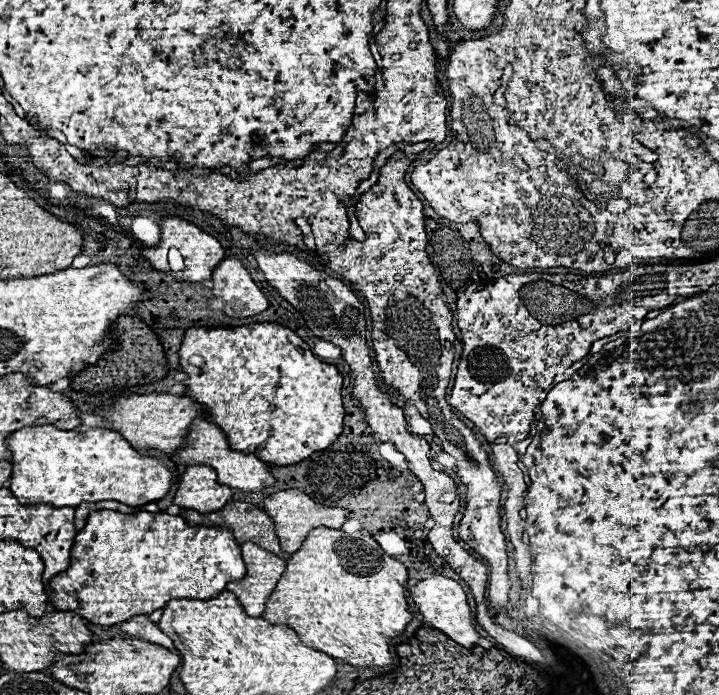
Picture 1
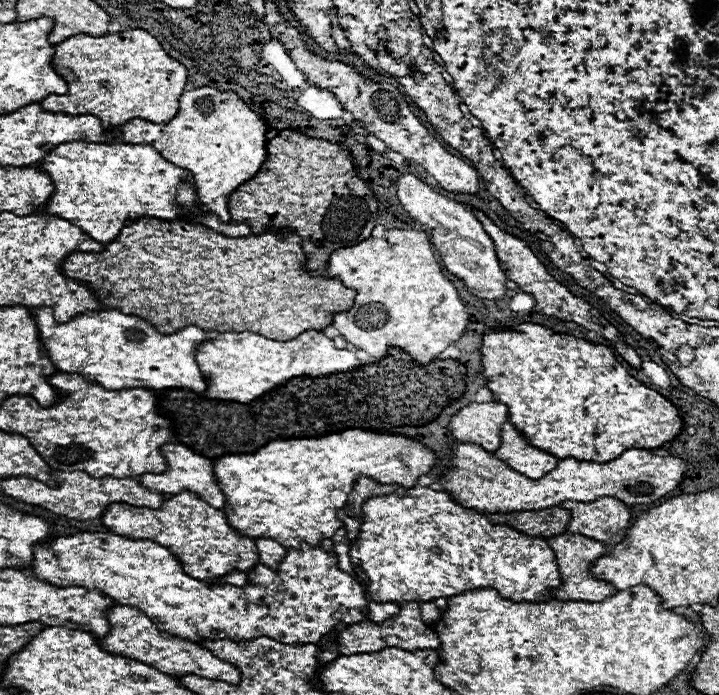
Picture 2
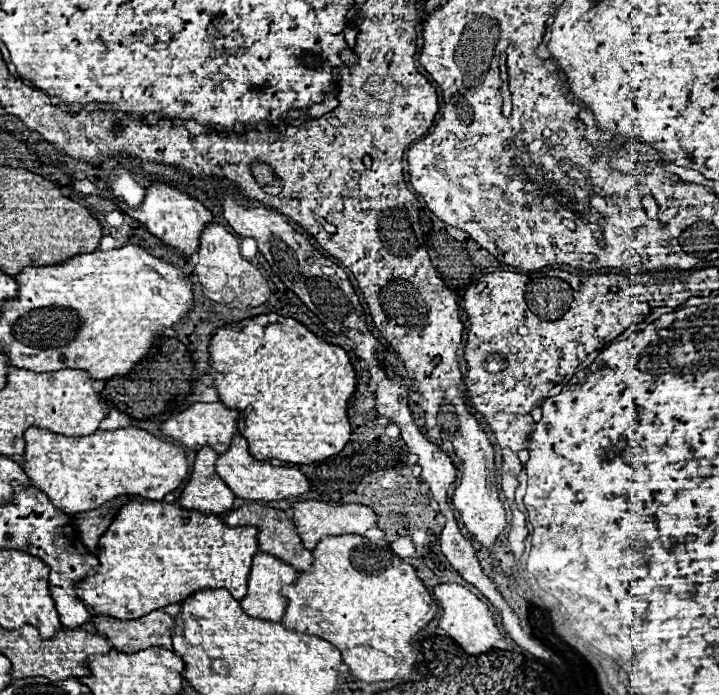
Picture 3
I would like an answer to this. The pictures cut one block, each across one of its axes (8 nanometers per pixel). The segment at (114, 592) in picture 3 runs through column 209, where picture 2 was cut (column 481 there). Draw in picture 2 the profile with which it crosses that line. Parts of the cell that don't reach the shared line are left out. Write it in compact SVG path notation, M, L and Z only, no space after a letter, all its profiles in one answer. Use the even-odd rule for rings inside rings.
M418 484L408 490L398 488L392 494L366 500L362 512L364 522L356 544L350 546L350 560L356 578L374 602L428 602L478 588L494 588L512 602L544 602L552 600L552 590L560 586L554 550L546 538L530 538L510 526L492 524L484 514L454 502L448 492L436 492Z

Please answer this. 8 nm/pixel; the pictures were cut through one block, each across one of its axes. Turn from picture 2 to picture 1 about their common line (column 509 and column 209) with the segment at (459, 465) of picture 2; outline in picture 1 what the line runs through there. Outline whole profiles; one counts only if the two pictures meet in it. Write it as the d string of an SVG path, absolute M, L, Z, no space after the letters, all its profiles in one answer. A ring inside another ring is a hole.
M188 466L182 474L178 490L172 504L184 510L196 512L216 512L228 504L234 490L216 482L214 468L206 466Z

